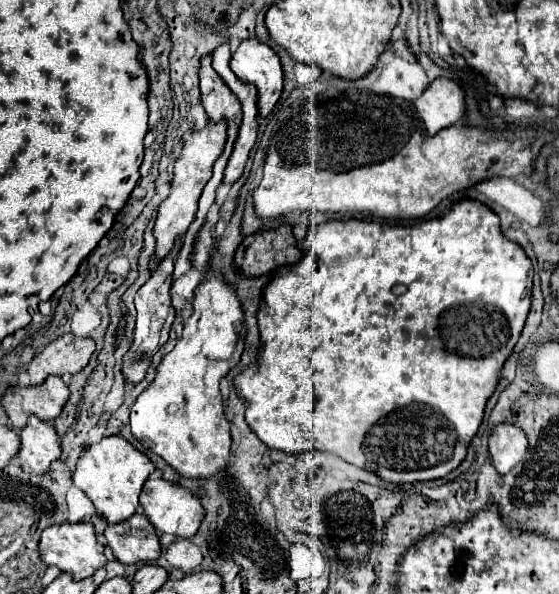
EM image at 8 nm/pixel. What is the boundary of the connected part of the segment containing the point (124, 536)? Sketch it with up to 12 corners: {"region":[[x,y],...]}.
{"region":[[142,513],[108,525],[120,563],[152,561],[158,535]]}

